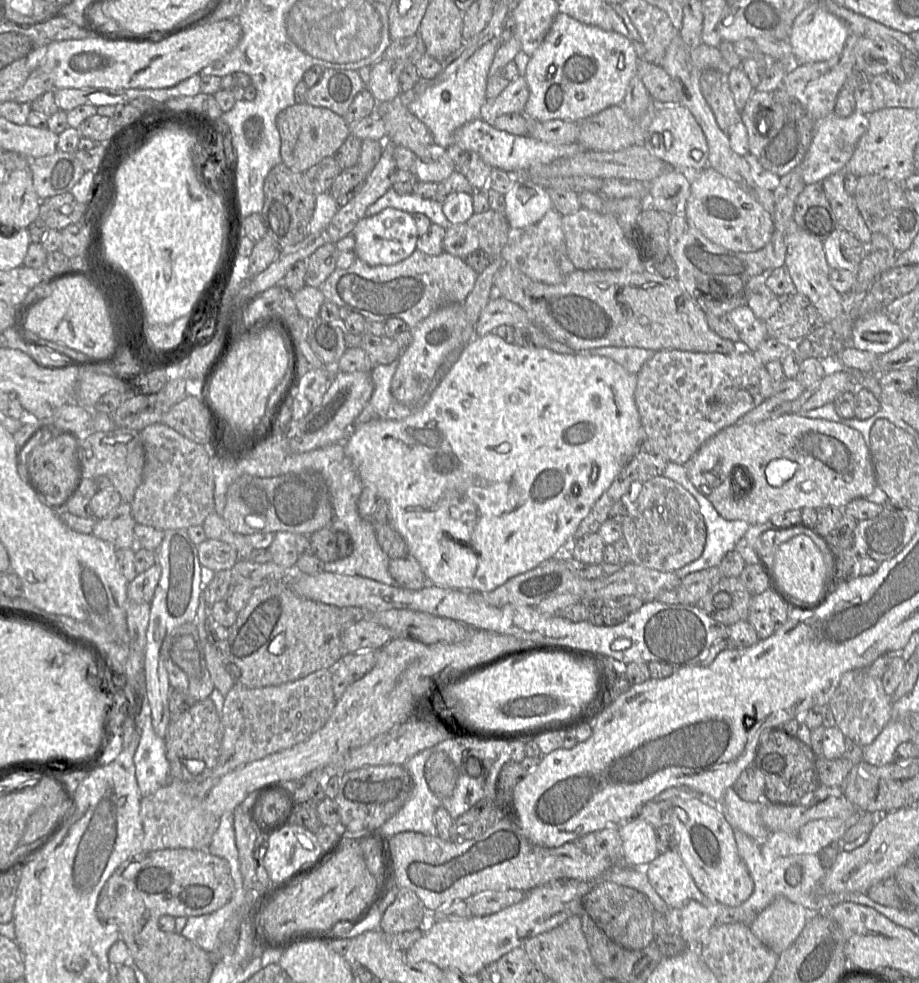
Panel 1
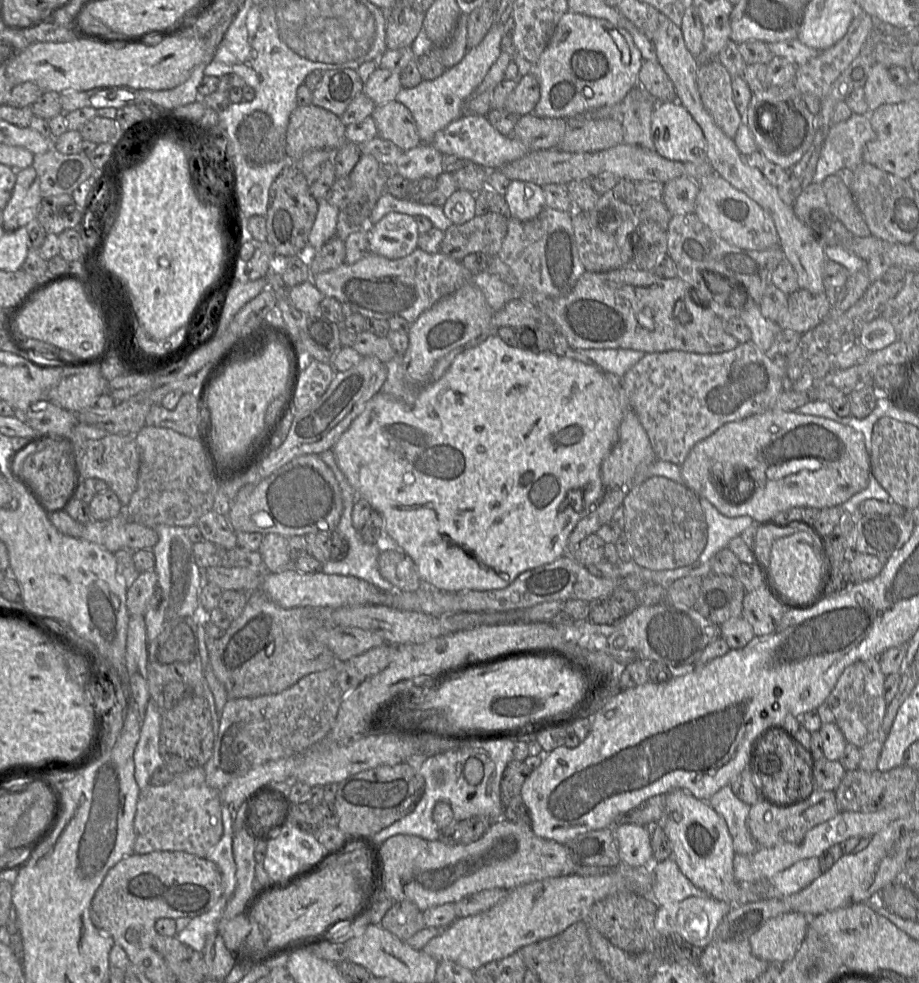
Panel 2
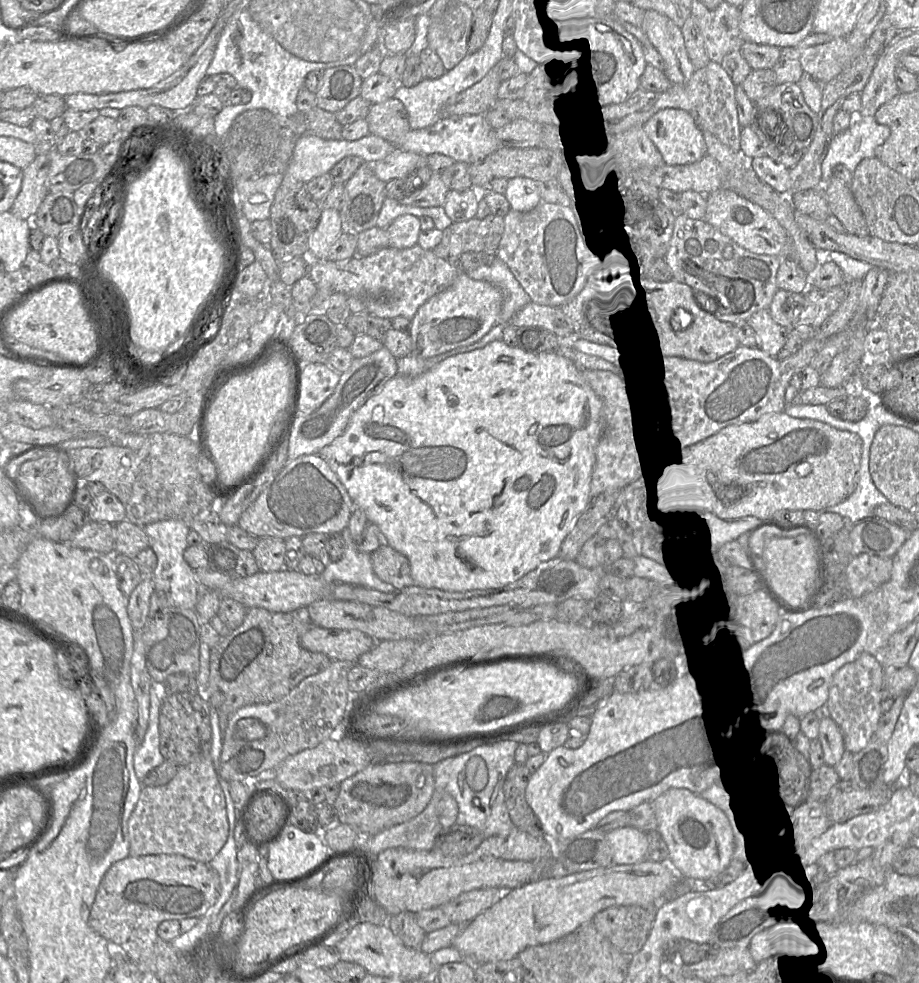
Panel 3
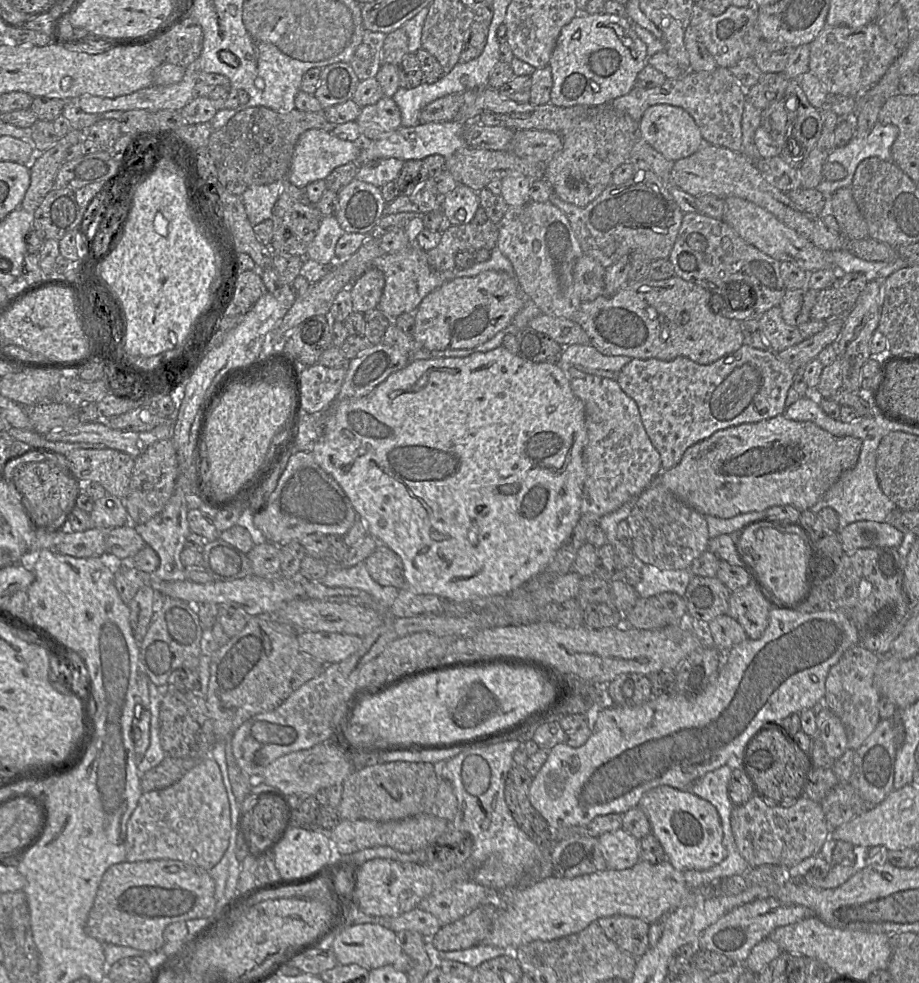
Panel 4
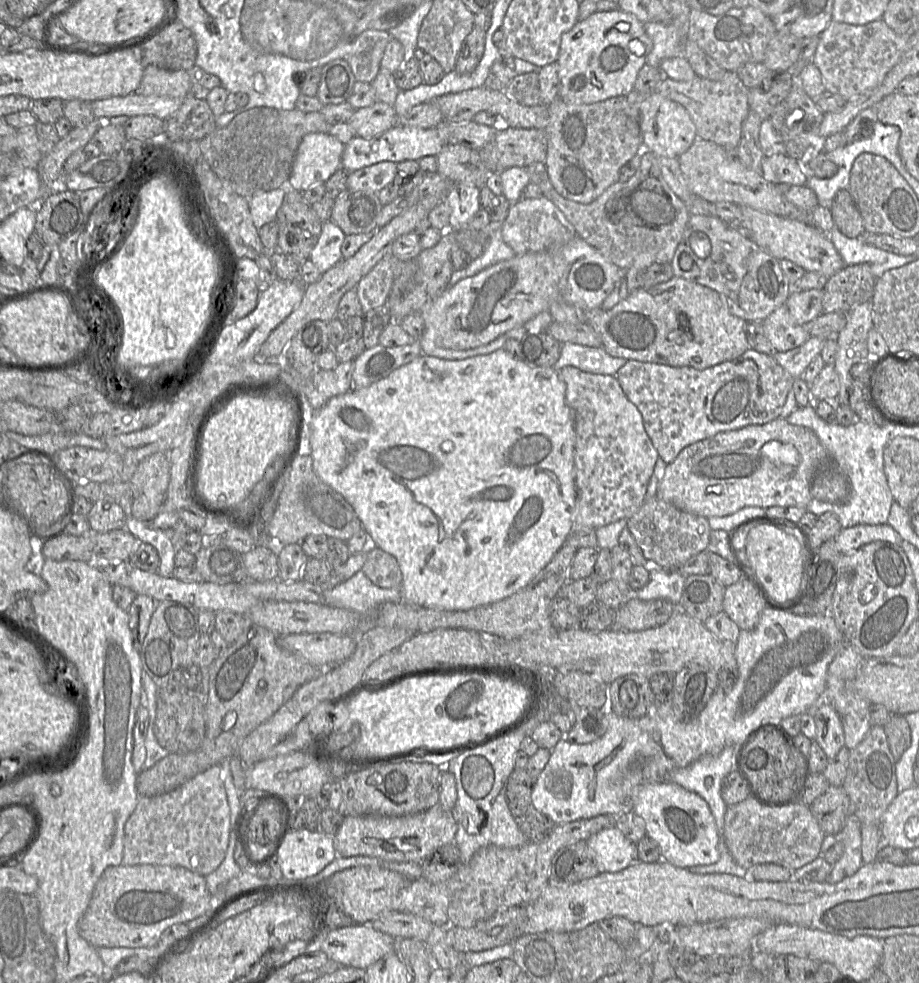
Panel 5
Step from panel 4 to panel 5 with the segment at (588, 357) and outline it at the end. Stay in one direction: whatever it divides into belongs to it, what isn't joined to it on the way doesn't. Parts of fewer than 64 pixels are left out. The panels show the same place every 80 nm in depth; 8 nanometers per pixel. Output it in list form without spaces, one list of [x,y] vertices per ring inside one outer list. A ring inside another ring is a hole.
[[[571,342],[562,343],[561,354],[553,368],[557,371],[574,366],[593,374],[616,375],[626,359],[608,354],[603,347],[590,347]]]

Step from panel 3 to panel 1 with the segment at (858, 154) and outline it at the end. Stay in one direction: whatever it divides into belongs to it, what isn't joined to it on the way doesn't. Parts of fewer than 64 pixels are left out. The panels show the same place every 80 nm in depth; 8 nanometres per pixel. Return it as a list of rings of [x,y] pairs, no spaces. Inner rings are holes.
[[[855,111],[851,116],[842,118],[834,113],[814,122],[809,149],[800,164],[806,185],[822,181],[831,174],[841,171],[851,159],[859,139],[869,128],[869,116]]]

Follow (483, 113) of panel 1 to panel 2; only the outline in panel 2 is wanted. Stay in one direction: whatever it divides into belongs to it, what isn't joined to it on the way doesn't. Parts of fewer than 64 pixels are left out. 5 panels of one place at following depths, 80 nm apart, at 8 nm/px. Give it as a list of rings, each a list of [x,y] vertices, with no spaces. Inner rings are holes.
[[[533,73],[522,76],[508,96],[503,109],[517,116],[531,114],[540,99],[540,85]]]

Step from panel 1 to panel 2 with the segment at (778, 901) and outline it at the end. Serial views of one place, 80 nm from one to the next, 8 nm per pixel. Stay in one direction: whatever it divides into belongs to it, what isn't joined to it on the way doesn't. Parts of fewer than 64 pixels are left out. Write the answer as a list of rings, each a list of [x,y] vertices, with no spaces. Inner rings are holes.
[[[789,912],[769,919],[749,938],[752,954],[770,964],[791,960],[806,936],[809,918]]]

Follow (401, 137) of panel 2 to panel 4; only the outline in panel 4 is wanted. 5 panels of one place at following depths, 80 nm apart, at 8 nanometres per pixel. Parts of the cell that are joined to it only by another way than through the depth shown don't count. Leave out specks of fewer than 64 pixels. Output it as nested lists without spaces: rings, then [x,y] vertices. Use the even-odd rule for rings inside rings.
[[[383,97],[377,103],[363,107],[356,123],[361,140],[378,139],[401,127],[401,112],[392,98]]]

